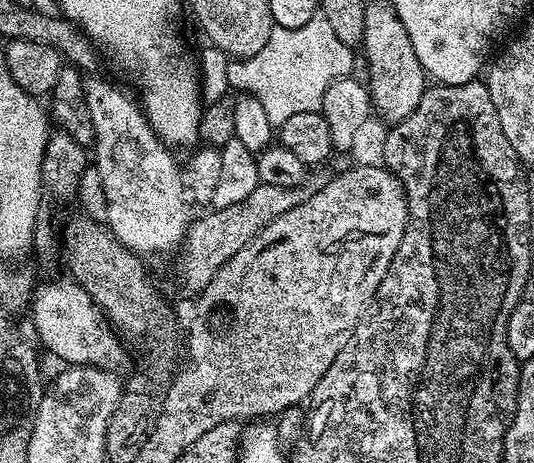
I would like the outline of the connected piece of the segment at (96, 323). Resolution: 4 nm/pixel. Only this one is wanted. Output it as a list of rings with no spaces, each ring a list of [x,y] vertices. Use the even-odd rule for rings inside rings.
[[[65,280],[58,284],[38,283],[31,297],[33,328],[41,339],[40,347],[50,348],[59,359],[65,360],[61,362],[73,366],[91,364],[99,368],[116,369],[116,364],[124,362],[126,352],[118,333],[93,303],[93,299],[76,283]]]

